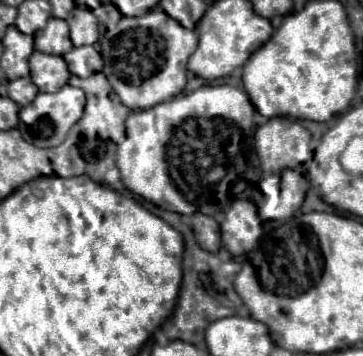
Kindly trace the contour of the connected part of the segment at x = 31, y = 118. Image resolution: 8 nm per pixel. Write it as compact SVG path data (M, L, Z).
M70 84L62 86L54 94L38 94L32 104L20 110L20 120L26 124L30 142L40 148L52 148L64 142L68 130L82 118L84 114L84 92Z

